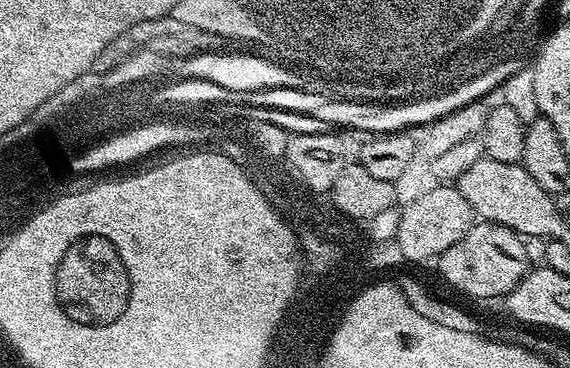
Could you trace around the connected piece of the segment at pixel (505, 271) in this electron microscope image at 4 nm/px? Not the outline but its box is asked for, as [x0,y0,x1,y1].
[437,222,529,300]

